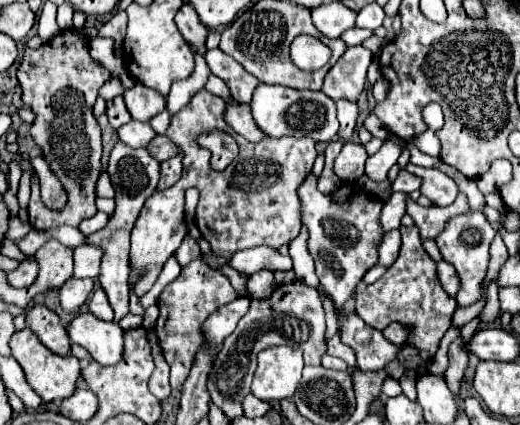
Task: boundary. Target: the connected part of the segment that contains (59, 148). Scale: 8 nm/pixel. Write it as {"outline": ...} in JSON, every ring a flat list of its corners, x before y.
{"outline":[[75,29,59,31,51,41,43,43,39,49,27,49,19,67,19,83,23,89,23,101,37,113,37,119,31,127,31,135,35,143,43,149,45,161,51,165,51,171,61,179,69,201,65,209,53,211,47,209,41,200,39,181,33,179,31,185,31,201,29,201,29,223,37,229,53,229,57,225,73,225,77,227,83,219,89,219,97,213,95,207,95,183,99,179,101,171,101,129,97,125,97,119,93,117,93,105,97,99,97,91,103,83,111,79,109,69,105,69,99,61,95,61,89,55,89,39,83,39,83,35,75,35]]}

